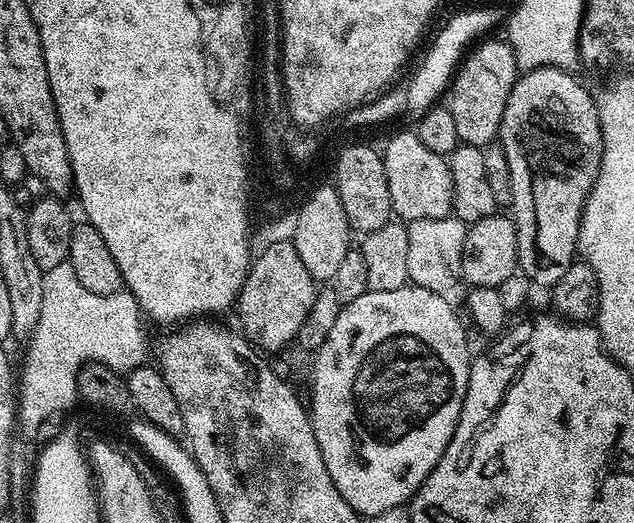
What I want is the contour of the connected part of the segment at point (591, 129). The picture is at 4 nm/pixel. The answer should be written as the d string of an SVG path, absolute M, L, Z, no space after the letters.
M542 65L538 69L525 70L519 76L518 82L512 87L512 95L508 95L508 107L504 107L504 119L500 123L497 140L502 146L504 155L508 159L508 171L512 175L512 199L508 206L516 227L516 247L518 248L518 267L529 281L535 286L546 285L552 287L568 271L570 265L575 264L578 253L578 232L582 222L582 212L586 206L588 195L598 178L600 163L602 162L602 128L598 118L598 104L595 94L589 93L576 78L570 69L560 69L557 65Z

